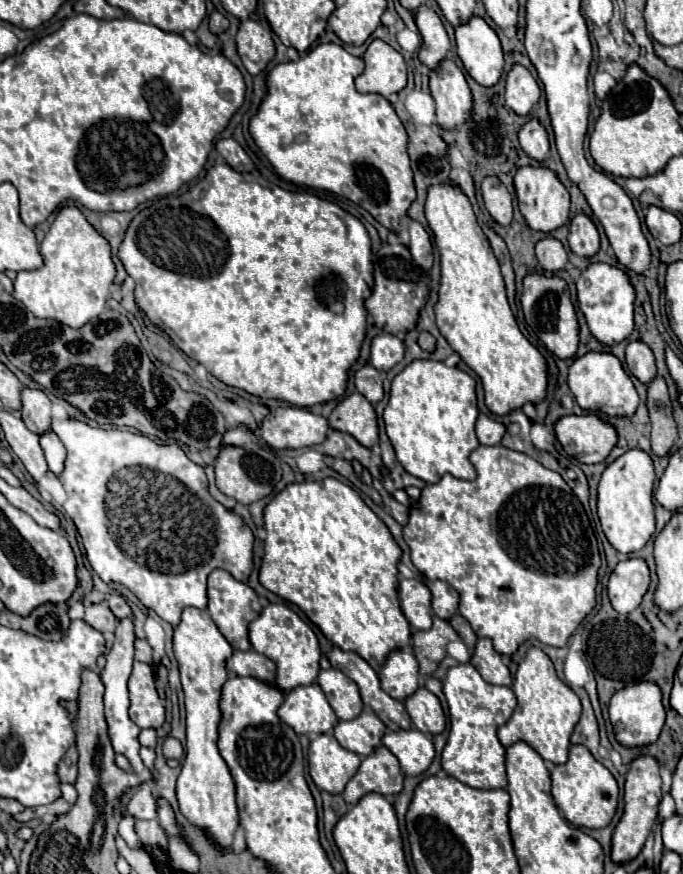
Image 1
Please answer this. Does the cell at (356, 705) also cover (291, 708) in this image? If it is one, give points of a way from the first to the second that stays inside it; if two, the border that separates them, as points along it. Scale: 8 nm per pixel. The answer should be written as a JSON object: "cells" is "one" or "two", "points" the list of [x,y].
{"cells":"two","points":[[316,682],[324,691],[330,707],[332,707],[339,720]]}

